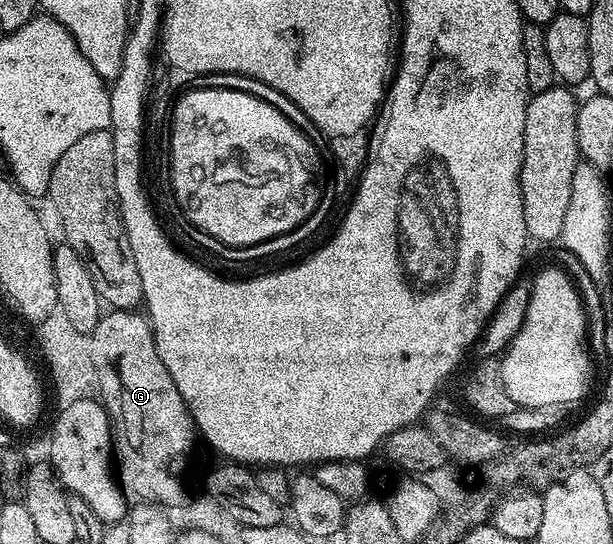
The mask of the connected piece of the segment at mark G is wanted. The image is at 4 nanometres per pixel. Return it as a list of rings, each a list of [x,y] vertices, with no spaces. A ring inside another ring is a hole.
[[[109,309],[101,313],[98,324],[91,332],[94,369],[100,385],[98,398],[112,423],[114,458],[118,463],[118,481],[125,491],[133,490],[137,499],[156,502],[165,508],[182,506],[184,496],[184,473],[192,462],[192,453],[198,443],[198,431],[192,423],[190,412],[178,392],[178,384],[170,380],[162,356],[158,356],[156,337],[152,334],[152,323],[136,310]]]

